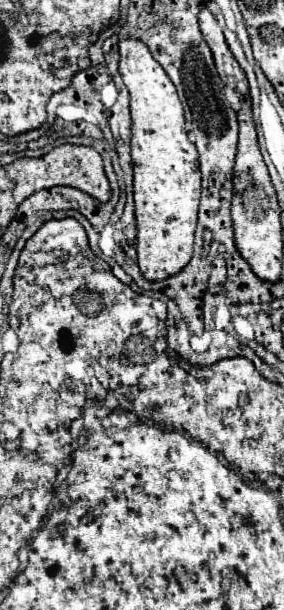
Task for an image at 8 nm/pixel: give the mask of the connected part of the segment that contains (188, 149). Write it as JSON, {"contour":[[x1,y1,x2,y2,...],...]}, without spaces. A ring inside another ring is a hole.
{"contour":[[138,39,120,41,120,75,130,91,132,113,132,165,134,165,134,213,138,221,138,267,148,281,160,281,180,273,190,257,196,229,196,213,200,201,200,169,196,145,188,139,184,129,184,111,178,101,176,87,168,79,160,63,150,55,148,47]]}

